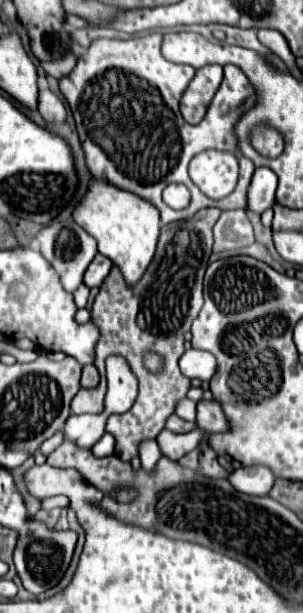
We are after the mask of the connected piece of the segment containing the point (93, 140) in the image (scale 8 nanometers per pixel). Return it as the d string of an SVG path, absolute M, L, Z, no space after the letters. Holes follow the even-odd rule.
M155 32L129 40L93 40L87 52L79 56L73 72L59 80L59 88L77 124L87 168L93 176L151 202L161 214L161 224L191 218L197 210L207 206L219 210L245 208L247 188L255 166L239 152L235 126L239 118L257 104L255 88L239 66L227 64L223 82L209 104L205 118L197 126L187 124L179 112L179 100L193 80L195 68L165 60L161 56L161 38L163 36ZM211 148L233 152L241 168L239 184L221 200L211 200L201 194L187 174L191 158ZM171 182L181 182L189 188L191 202L187 208L173 210L161 200L163 188Z

